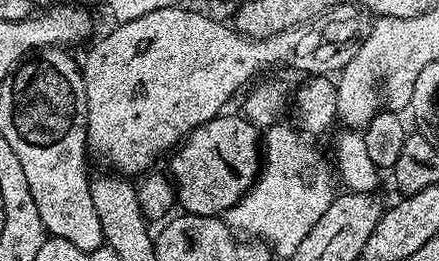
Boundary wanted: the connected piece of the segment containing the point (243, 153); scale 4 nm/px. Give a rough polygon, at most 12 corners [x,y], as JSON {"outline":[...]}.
{"outline":[[220,114],[170,153],[177,204],[225,214],[261,171],[261,132]]}

